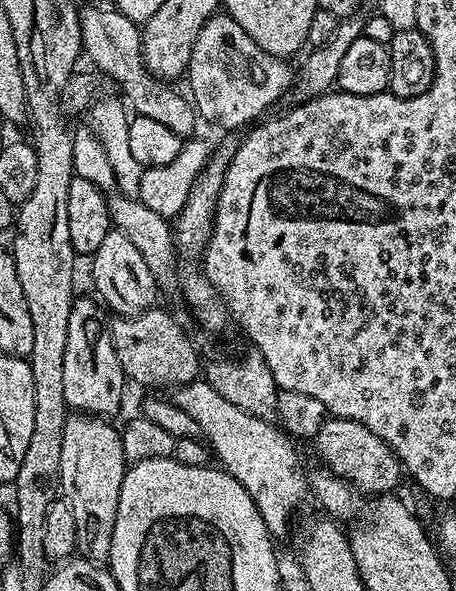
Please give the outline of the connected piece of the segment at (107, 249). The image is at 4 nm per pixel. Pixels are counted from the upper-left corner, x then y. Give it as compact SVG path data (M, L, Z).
M113 229L102 240L98 252L91 255L92 262L92 282L96 285L99 301L105 307L109 306L113 310L113 315L121 318L133 318L142 312L153 309L157 305L156 294L158 287L150 268L146 268L146 260L142 260L142 252L126 240L126 236L121 230Z

